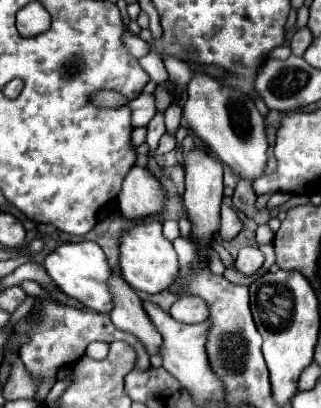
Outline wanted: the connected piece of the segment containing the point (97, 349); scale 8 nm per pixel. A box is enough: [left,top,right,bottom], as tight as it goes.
[87,341,109,359]

